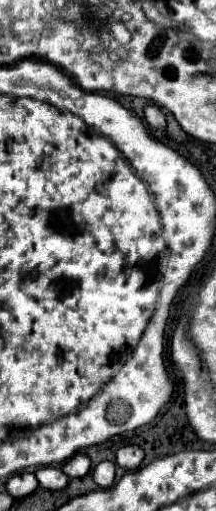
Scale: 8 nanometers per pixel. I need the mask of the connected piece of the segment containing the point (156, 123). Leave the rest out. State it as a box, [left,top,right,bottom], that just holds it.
[145,105,165,129]

